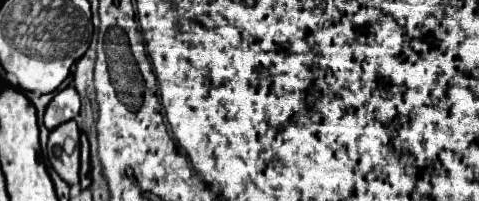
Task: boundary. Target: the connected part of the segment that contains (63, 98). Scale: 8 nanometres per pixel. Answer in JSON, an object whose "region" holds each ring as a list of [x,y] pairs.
{"region":[[[69,85],[67,89],[59,91],[53,101],[49,103],[47,111],[45,111],[45,127],[51,131],[57,125],[75,119],[79,113],[79,95],[77,91]]]}

